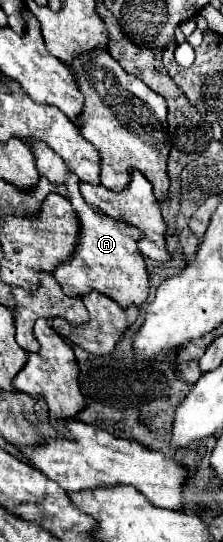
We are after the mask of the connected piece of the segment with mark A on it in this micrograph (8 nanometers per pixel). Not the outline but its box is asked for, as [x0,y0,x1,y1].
[27,140,149,308]

